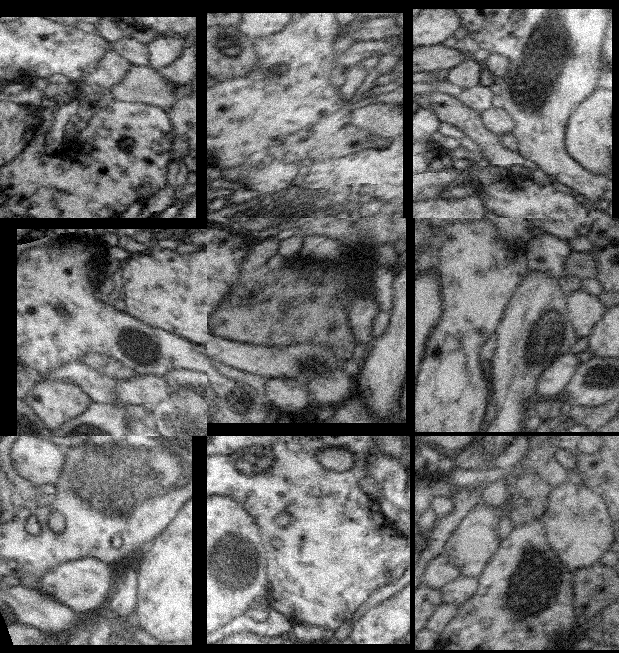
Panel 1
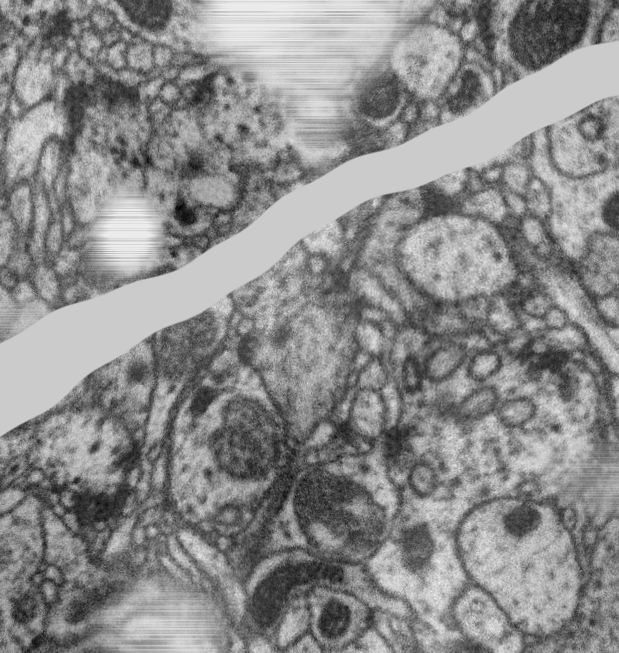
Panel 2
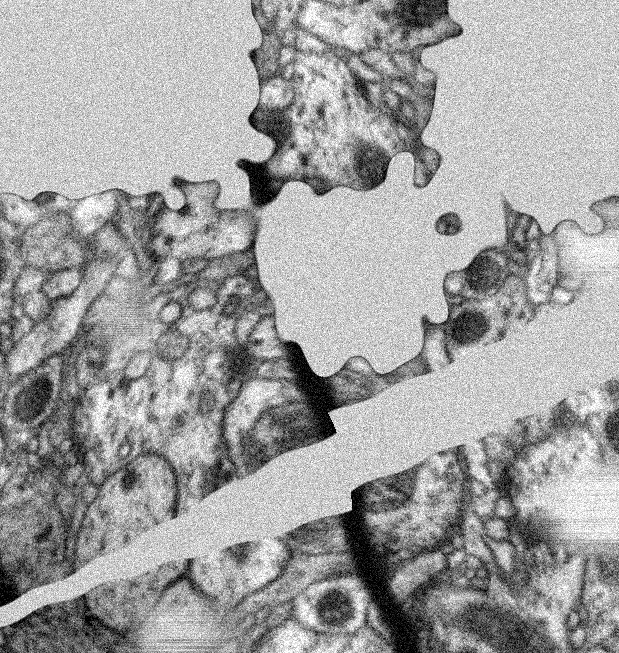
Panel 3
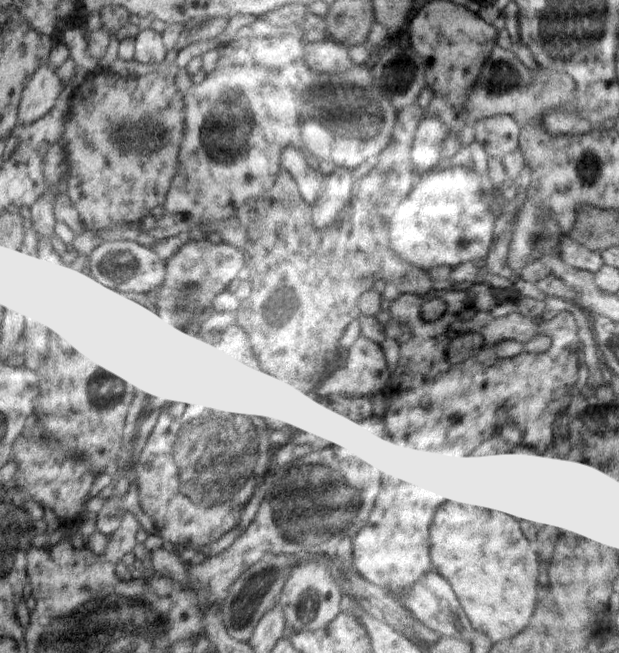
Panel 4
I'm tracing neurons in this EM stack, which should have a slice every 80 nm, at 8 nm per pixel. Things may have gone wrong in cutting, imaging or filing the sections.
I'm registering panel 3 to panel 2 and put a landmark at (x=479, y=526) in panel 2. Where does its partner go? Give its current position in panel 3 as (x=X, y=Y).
(x=158, y=480)

